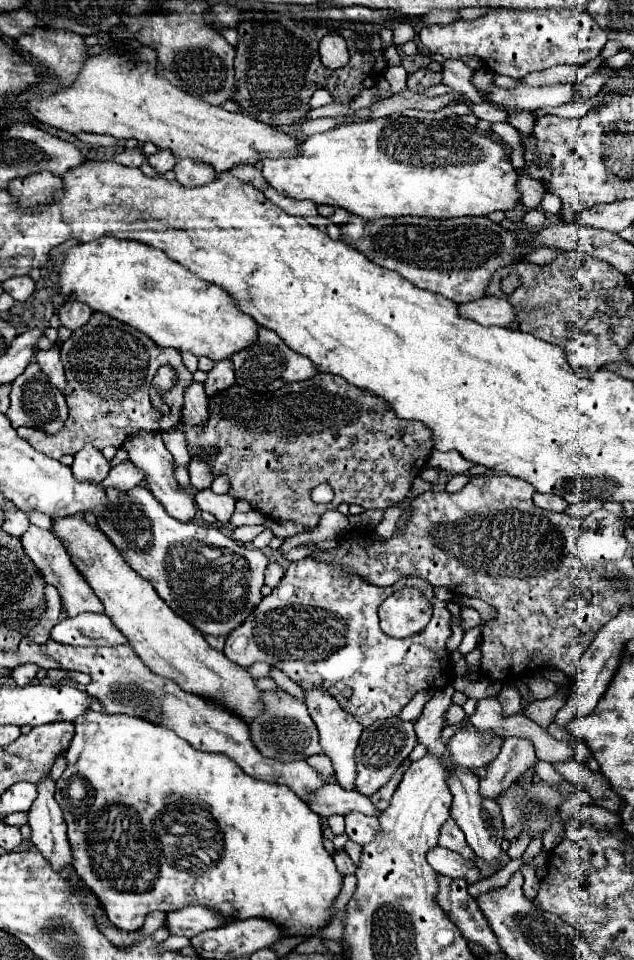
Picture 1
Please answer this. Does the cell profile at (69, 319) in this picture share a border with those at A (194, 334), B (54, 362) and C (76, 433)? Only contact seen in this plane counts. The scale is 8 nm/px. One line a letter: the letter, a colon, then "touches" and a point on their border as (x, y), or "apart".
A: touches (81, 302)
B: apart
C: touches (84, 324)

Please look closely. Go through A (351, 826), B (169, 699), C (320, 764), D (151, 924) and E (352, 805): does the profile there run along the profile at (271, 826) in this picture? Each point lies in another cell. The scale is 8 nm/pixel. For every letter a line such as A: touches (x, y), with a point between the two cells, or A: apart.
A: apart
B: touches (210, 752)
C: apart
D: touches (151, 912)
E: touches (313, 810)

